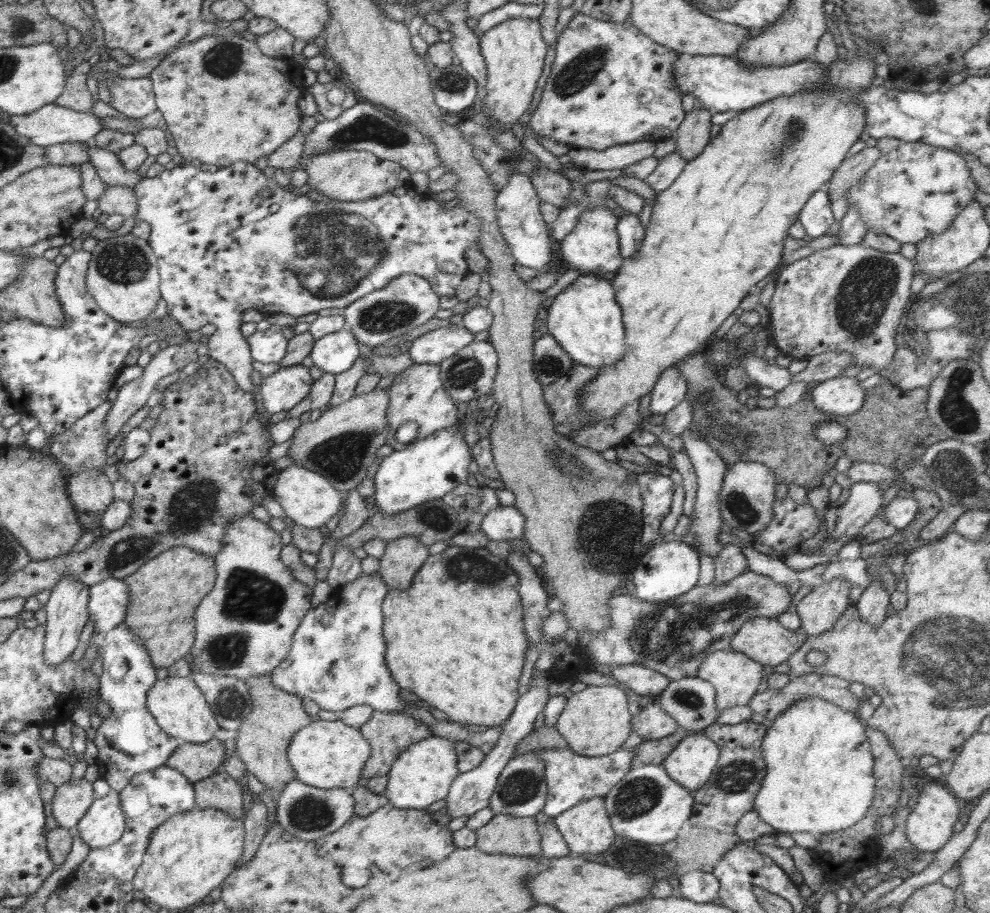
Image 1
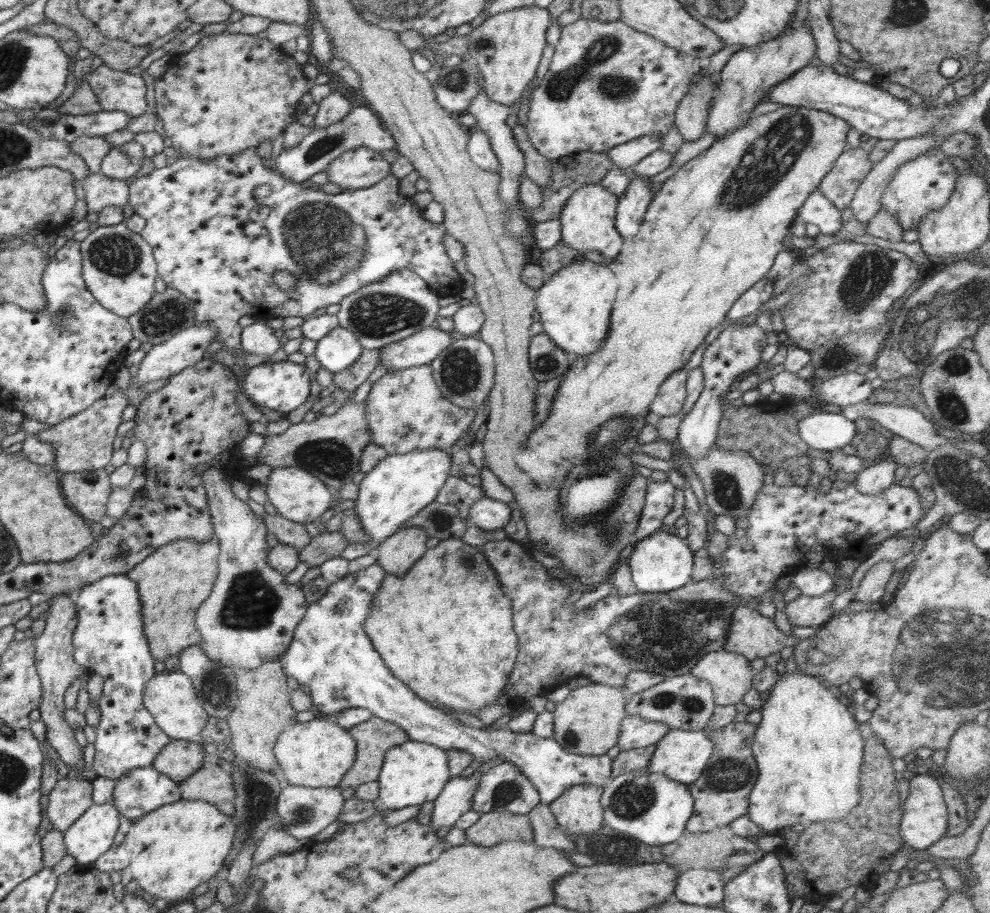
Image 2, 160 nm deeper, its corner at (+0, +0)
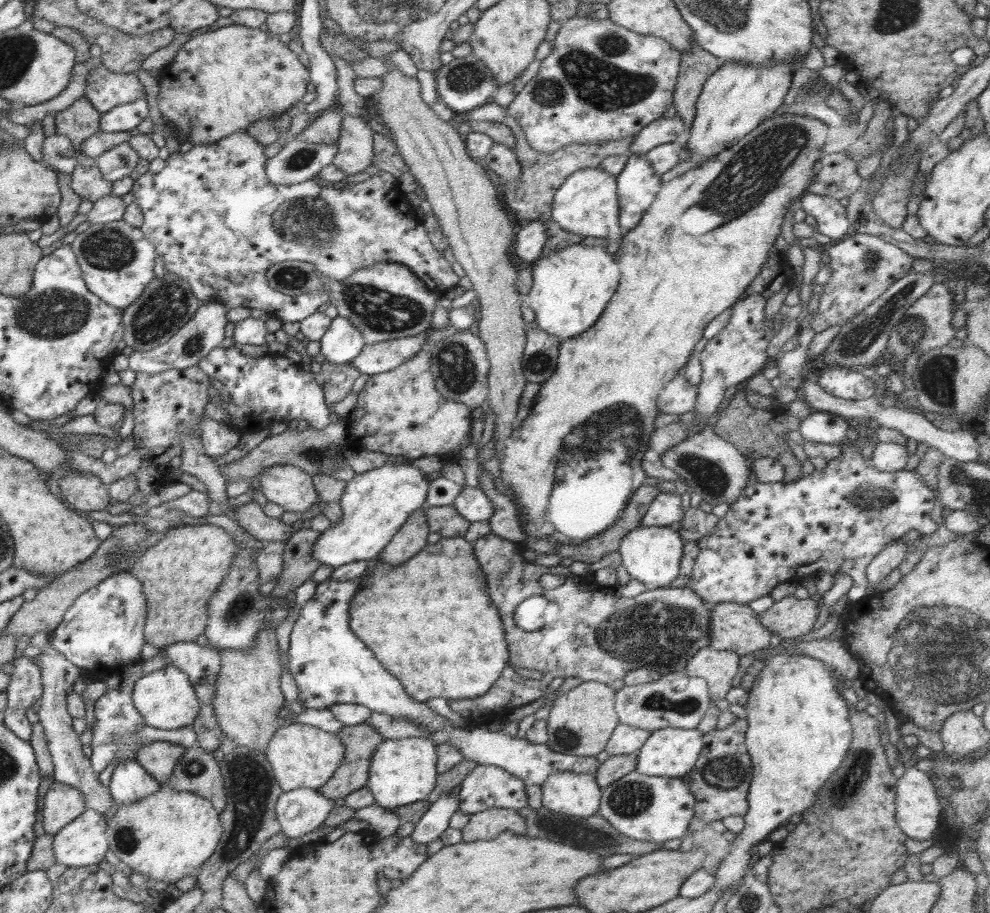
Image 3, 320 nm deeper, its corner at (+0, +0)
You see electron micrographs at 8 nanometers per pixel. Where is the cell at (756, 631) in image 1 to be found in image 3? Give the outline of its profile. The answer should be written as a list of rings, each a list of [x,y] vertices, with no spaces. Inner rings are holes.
[[[715,604],[709,620],[709,647],[714,650],[733,650],[736,654],[748,655],[775,642],[771,632],[760,624],[757,612],[748,605]]]

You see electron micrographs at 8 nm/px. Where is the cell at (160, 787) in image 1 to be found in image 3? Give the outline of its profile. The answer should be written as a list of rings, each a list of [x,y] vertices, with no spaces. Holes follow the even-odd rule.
[[[126,759],[116,764],[107,787],[118,806],[130,806],[164,786],[134,759]]]

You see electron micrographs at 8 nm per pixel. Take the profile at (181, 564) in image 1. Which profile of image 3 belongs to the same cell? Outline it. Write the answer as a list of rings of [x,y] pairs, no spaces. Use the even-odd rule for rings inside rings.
[[[212,524],[182,525],[170,529],[135,560],[128,572],[142,583],[142,592],[147,600],[148,612],[143,628],[146,643],[161,649],[177,642],[195,641],[199,634],[205,632],[208,620],[206,604],[228,576],[236,551],[237,546],[232,536],[222,527]]]

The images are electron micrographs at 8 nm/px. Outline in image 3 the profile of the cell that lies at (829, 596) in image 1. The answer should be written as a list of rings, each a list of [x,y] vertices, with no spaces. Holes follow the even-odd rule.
[[[787,595],[759,615],[763,624],[774,636],[775,642],[798,638],[813,630],[819,616],[818,597],[798,599]]]

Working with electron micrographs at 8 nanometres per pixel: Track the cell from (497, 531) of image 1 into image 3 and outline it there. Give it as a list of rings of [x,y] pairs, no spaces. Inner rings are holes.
[[[464,486],[461,493],[454,499],[456,510],[471,523],[490,520],[495,512],[492,501],[482,489]]]

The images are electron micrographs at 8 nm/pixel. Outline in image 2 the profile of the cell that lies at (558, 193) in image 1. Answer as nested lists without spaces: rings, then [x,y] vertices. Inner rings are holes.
[[[518,124],[512,127],[514,140],[518,148],[524,153],[525,169],[524,176],[535,182],[538,187],[546,188],[551,175],[551,159],[542,156],[529,141],[525,126]]]

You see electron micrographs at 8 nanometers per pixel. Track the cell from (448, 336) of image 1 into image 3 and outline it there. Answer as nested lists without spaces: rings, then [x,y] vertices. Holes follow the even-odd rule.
[[[422,332],[416,336],[408,336],[364,345],[360,354],[349,362],[361,374],[380,374],[399,367],[404,361],[411,359],[416,353],[426,348],[426,336]]]

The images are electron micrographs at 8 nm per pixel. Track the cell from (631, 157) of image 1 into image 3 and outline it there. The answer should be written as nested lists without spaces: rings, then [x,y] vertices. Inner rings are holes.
[[[678,115],[652,121],[633,137],[630,155],[645,155],[652,147],[674,142],[686,129],[687,125]]]

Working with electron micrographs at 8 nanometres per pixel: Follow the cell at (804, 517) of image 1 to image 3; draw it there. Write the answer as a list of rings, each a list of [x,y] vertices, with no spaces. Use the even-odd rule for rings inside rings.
[[[850,440],[844,441],[841,445],[842,454],[834,460],[827,462],[824,470],[812,469],[812,474],[806,474],[797,481],[791,483],[782,482],[756,482],[752,486],[744,488],[740,497],[729,506],[728,512],[718,519],[717,527],[712,534],[699,538],[697,545],[699,548],[698,556],[691,572],[690,582],[686,585],[691,588],[702,600],[715,604],[718,603],[738,603],[747,605],[752,600],[761,596],[770,595],[772,589],[781,582],[794,581],[799,583],[806,576],[814,578],[820,572],[828,572],[828,574],[848,574],[853,578],[854,592],[852,593],[852,605],[862,601],[868,594],[867,590],[867,574],[866,569],[870,561],[878,554],[888,543],[897,541],[910,530],[918,530],[921,534],[934,534],[938,530],[939,525],[936,524],[930,512],[934,506],[936,492],[933,491],[924,481],[920,480],[915,471],[898,470],[896,472],[878,472],[877,468],[872,464],[871,458],[865,458],[862,455],[862,444],[860,442],[851,443]]]

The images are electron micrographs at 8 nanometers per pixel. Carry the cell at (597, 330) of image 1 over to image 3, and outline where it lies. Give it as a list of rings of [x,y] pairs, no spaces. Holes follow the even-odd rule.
[[[571,244],[529,265],[532,286],[525,296],[525,303],[533,309],[541,330],[566,340],[584,334],[600,318],[621,276],[616,262],[612,260],[614,256],[608,254],[605,248],[606,245]]]

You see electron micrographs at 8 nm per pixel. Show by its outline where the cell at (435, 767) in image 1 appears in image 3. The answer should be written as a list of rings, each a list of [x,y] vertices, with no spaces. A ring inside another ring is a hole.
[[[400,738],[378,744],[372,753],[367,787],[374,795],[376,805],[392,808],[424,801],[436,786],[438,755],[436,745],[426,738]]]

